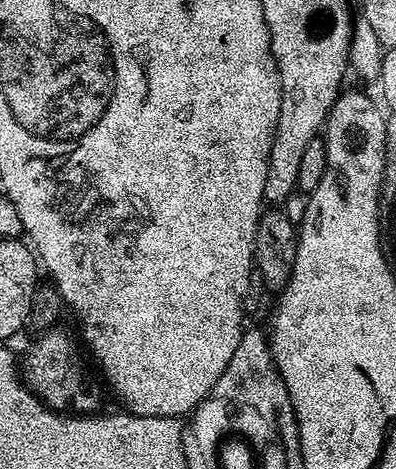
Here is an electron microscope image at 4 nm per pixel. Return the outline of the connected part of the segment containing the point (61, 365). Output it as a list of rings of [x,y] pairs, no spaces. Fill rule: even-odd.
[[[58,330],[43,331],[35,338],[38,340],[27,349],[26,356],[21,356],[20,374],[26,386],[53,411],[71,415],[95,414],[102,403],[99,380],[96,375],[94,380],[93,373],[86,368],[86,363],[78,352],[76,339],[74,344],[74,339],[68,332]]]

